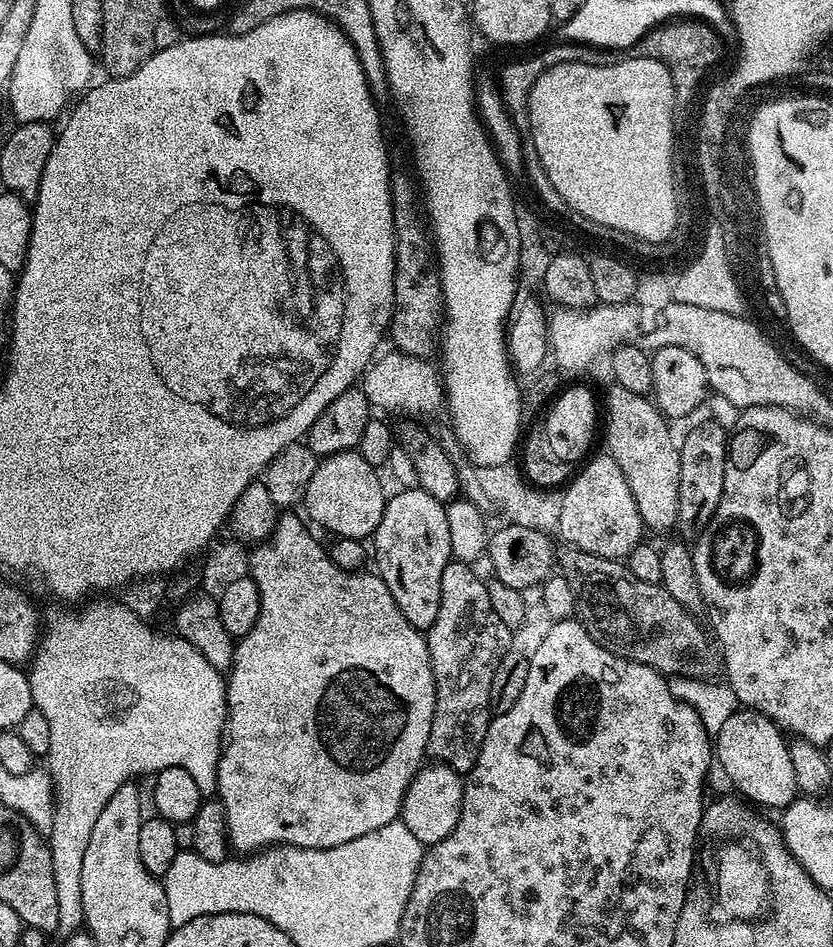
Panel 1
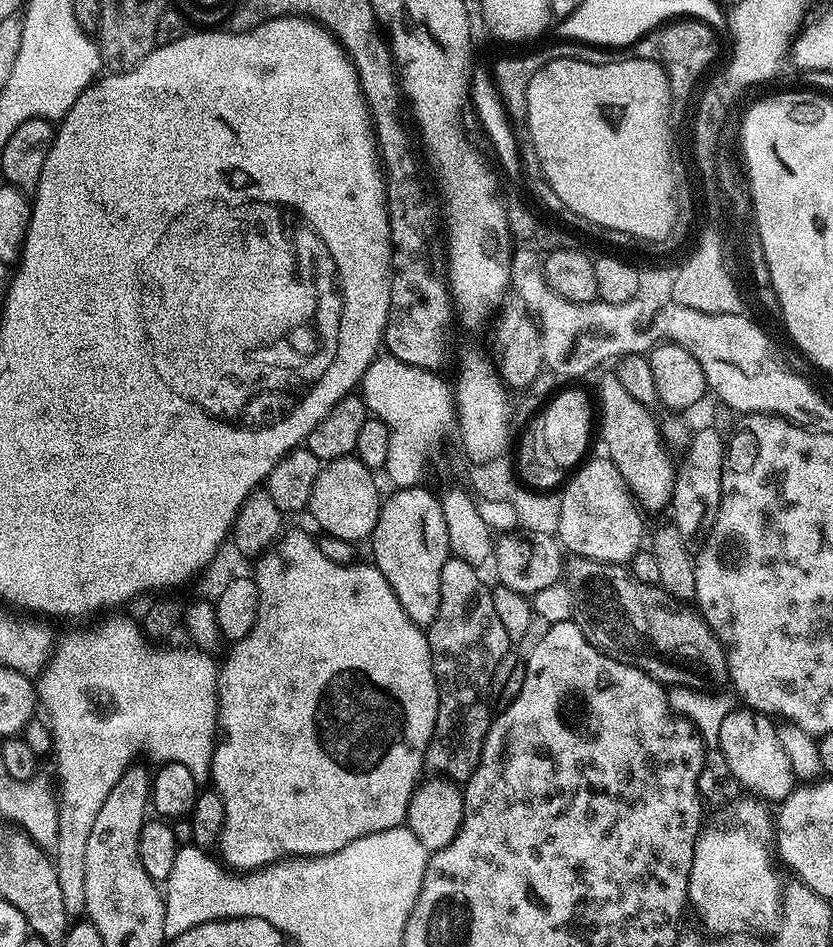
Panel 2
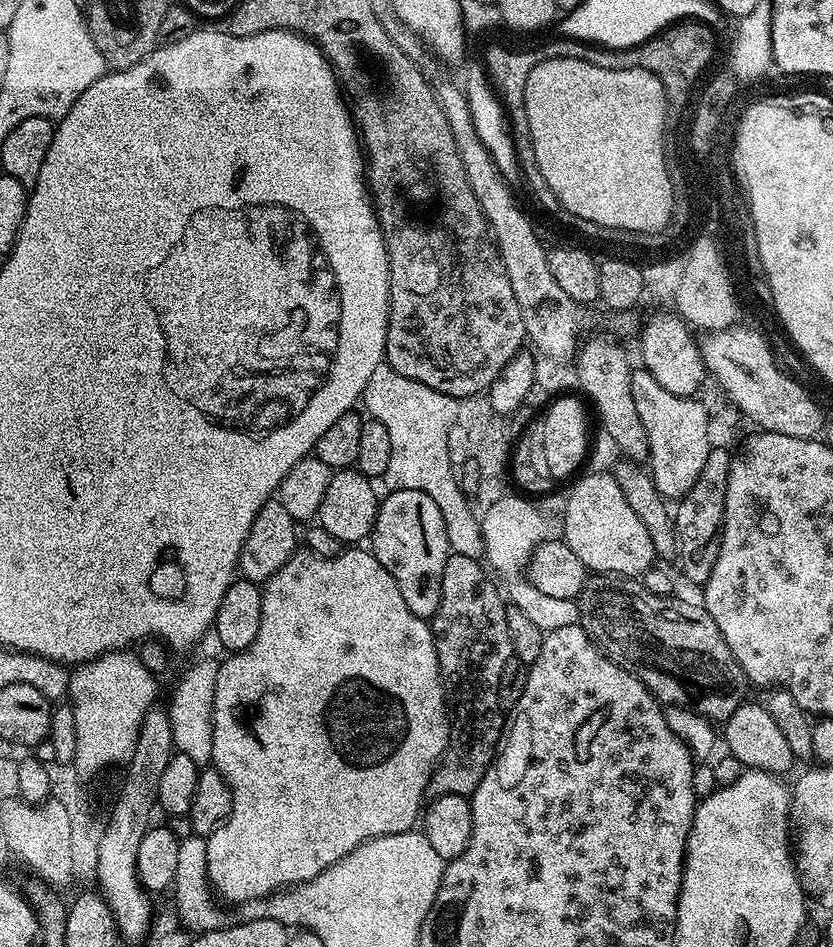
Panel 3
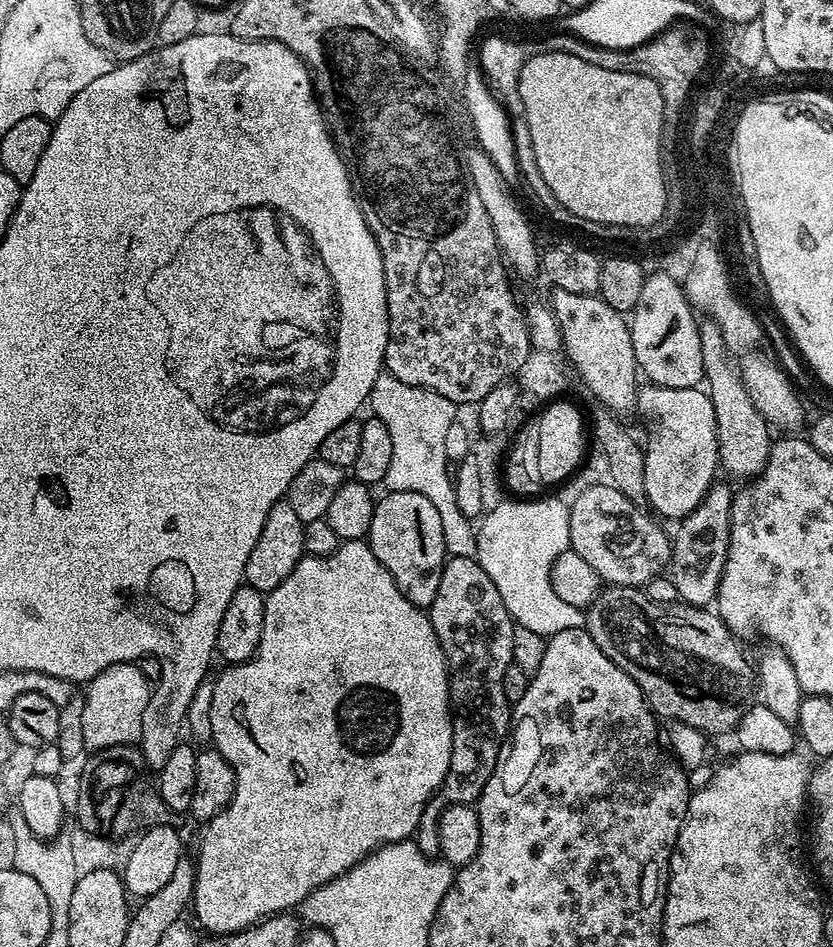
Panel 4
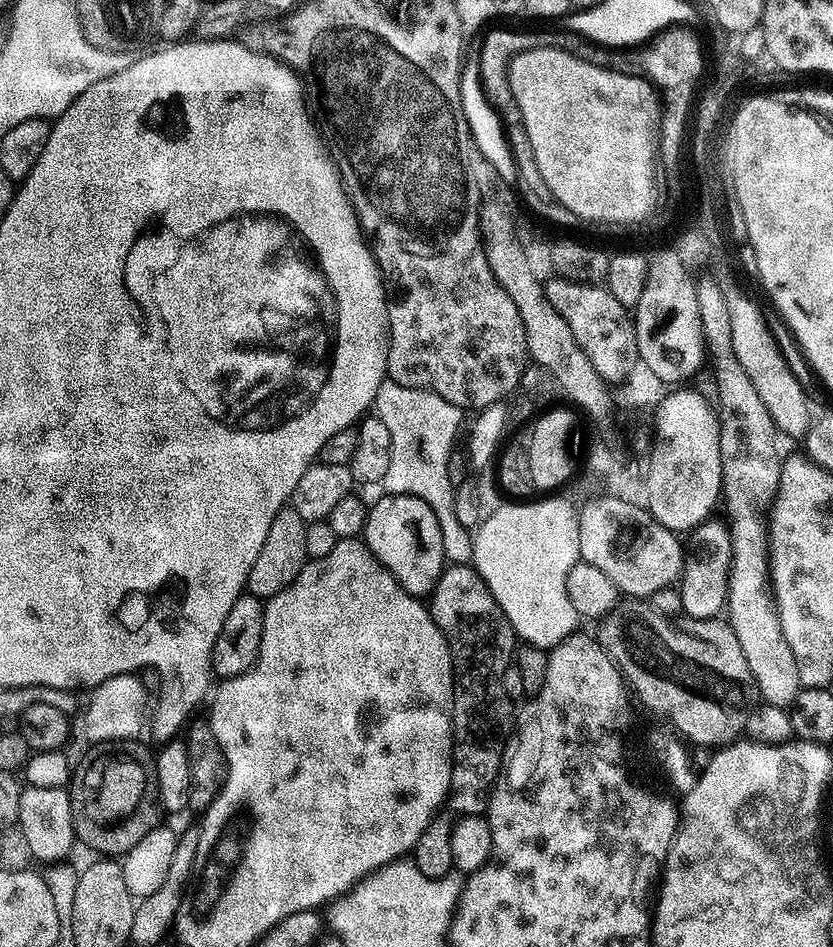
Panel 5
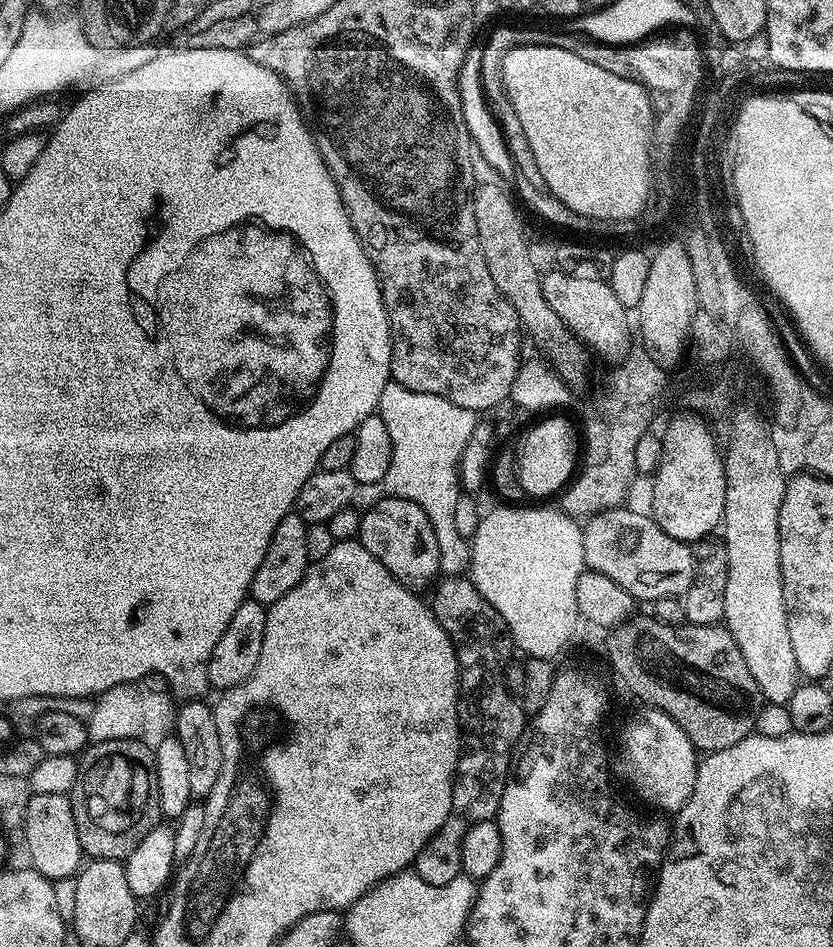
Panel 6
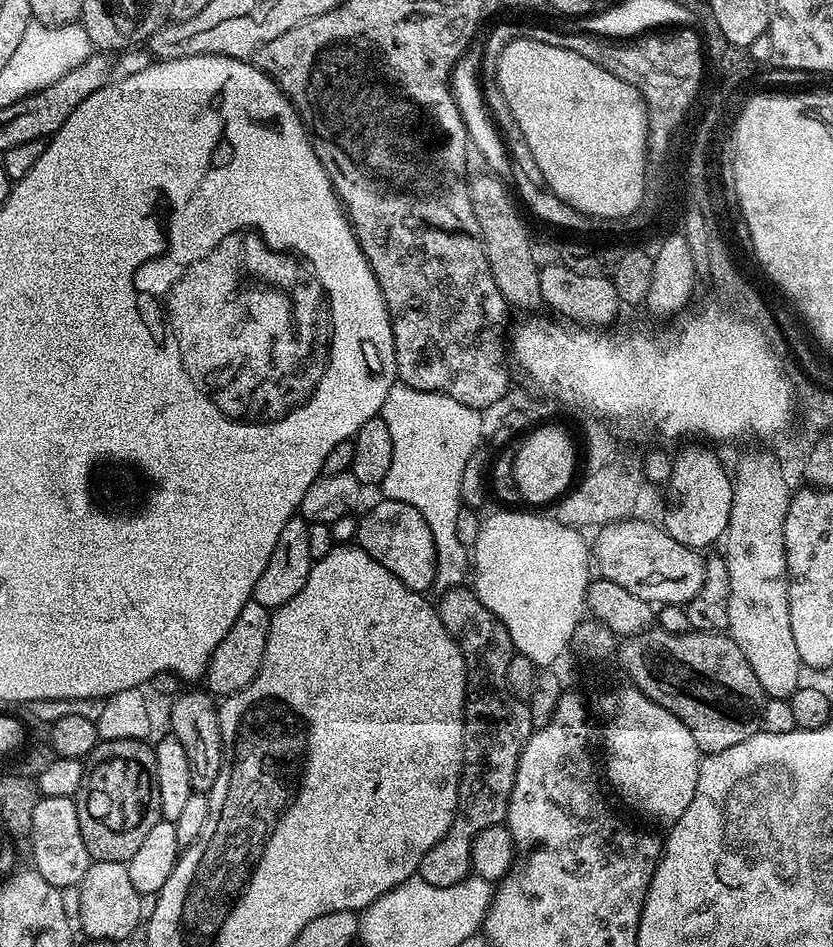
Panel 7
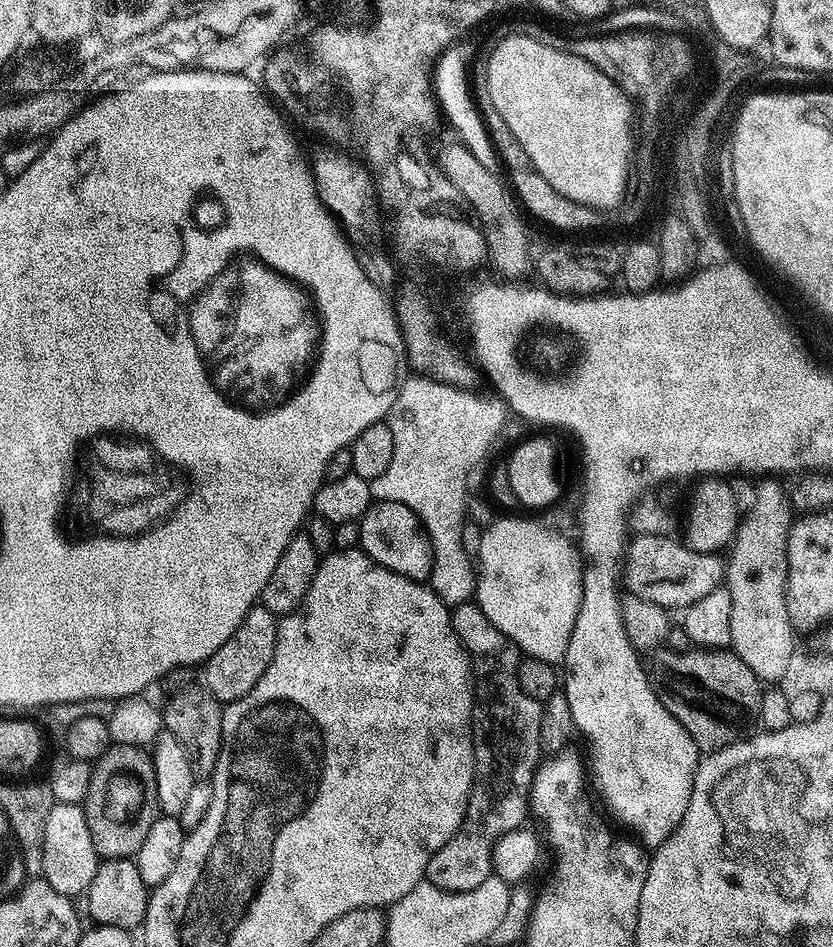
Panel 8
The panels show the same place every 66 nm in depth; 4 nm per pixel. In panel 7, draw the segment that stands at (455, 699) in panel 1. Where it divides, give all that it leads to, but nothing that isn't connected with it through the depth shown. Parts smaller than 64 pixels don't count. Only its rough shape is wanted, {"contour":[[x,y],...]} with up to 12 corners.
{"contour":[[471,587],[435,605],[460,648],[459,819],[508,818],[532,709],[508,690],[514,654]]}

